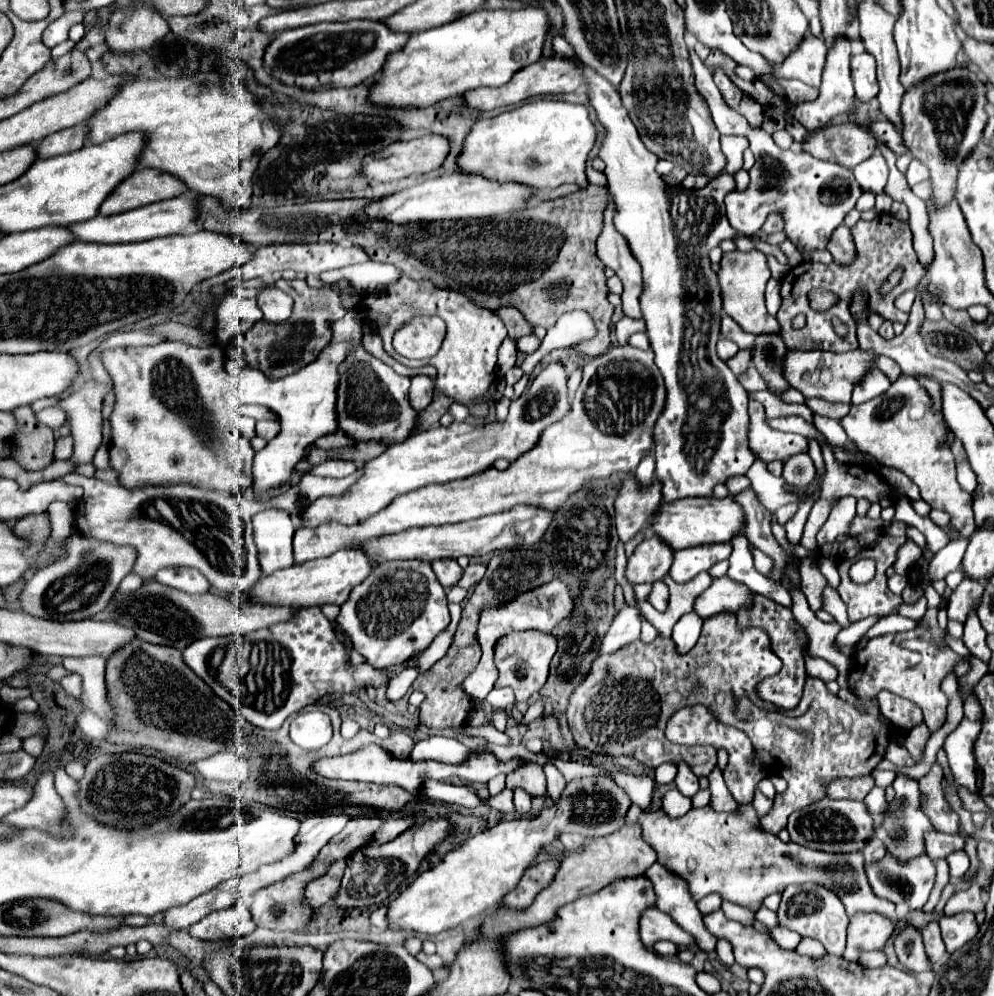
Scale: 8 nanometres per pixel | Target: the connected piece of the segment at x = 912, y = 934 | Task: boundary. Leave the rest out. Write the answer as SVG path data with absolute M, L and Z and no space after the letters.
M906 925L896 937L894 937L894 951L898 955L898 961L914 973L932 971L932 963L924 951L922 933L914 925Z

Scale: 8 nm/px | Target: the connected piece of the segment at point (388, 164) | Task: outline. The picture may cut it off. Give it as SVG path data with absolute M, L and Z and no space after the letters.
M424 135L418 139L410 139L410 141L396 141L388 147L384 147L378 153L366 155L364 157L364 177L370 181L398 181L402 177L410 177L410 175L420 175L420 173L430 173L434 169L438 169L446 155L450 153L450 141L444 135Z

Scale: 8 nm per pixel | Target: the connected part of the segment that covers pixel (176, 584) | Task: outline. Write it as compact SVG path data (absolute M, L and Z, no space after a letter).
M162 567L156 573L156 581L190 595L200 595L210 589L208 579L202 577L198 569L192 567Z

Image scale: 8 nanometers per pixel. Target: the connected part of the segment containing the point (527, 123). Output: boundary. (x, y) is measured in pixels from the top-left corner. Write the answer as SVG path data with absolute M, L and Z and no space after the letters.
M538 99L492 119L476 121L466 137L458 169L480 171L480 175L496 179L498 183L528 183L536 189L556 189L564 183L578 183L581 188L586 188L586 161L596 137L598 131L584 105Z

